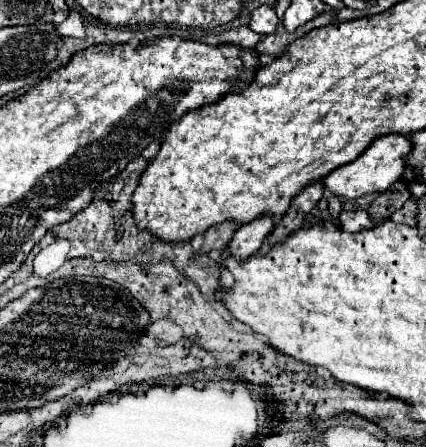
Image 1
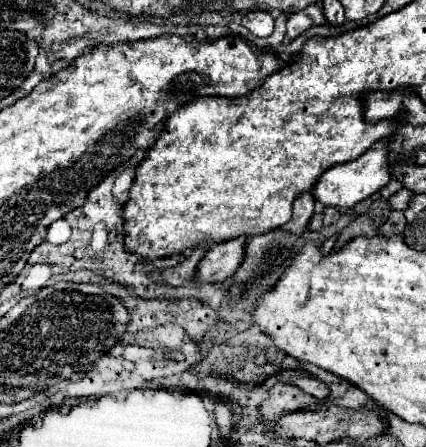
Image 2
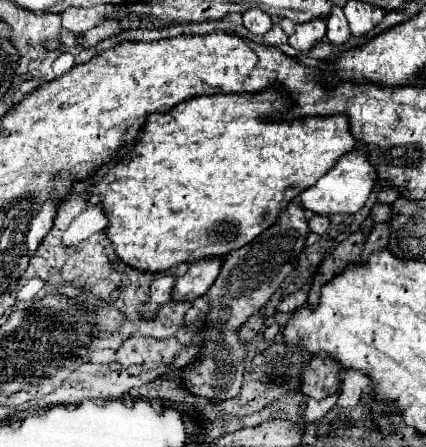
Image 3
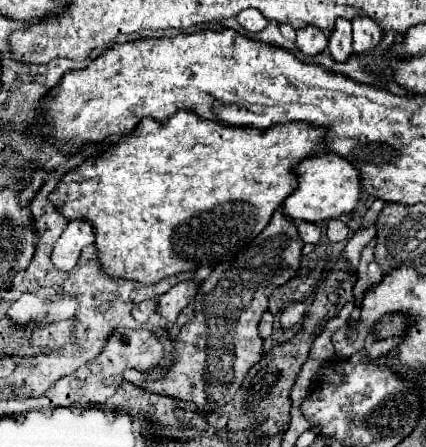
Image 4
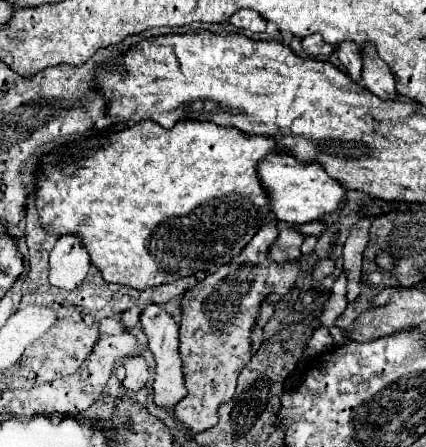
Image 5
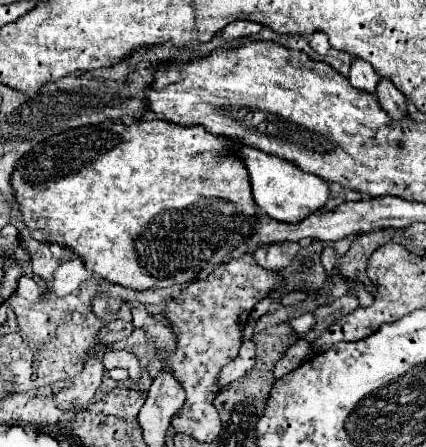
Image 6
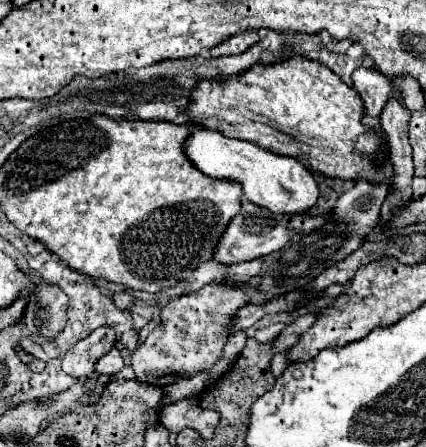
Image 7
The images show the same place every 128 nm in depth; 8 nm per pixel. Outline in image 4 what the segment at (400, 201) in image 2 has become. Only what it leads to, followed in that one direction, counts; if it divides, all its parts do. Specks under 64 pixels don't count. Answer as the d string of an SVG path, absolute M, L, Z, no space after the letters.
M370 224L366 228L360 228L354 232L354 236L348 240L346 248L344 248L344 256L350 262L350 266L356 270L358 268L358 260L360 260L360 252L362 248L376 236L376 224Z

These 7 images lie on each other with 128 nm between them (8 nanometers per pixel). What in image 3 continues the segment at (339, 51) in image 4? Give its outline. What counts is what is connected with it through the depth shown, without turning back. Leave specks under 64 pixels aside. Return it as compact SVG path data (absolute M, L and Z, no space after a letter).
M332 8L332 12L326 18L326 24L328 24L326 36L332 44L344 44L348 40L350 28L348 28L348 20L346 20L342 8Z

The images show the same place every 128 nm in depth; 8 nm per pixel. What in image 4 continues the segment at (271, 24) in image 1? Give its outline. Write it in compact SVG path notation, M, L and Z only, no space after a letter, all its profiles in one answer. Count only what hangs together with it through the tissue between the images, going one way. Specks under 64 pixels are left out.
M256 8L242 10L242 12L236 16L236 20L238 20L240 26L242 26L244 30L248 30L248 32L262 32L262 30L266 28L266 24L268 24L268 20L266 20L266 18L262 16L262 12L256 10Z

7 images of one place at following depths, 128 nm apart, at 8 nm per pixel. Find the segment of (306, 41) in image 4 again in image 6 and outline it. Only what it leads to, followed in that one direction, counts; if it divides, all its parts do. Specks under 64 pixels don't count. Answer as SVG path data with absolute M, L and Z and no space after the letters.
M316 32L316 34L312 34L310 36L310 48L314 50L314 52L318 52L318 54L330 54L330 56L336 56L336 52L332 50L332 46L328 44L328 38L320 32Z

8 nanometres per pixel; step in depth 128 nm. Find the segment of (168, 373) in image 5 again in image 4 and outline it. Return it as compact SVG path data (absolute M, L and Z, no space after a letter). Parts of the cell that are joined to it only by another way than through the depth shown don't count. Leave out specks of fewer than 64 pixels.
M182 280L158 298L158 312L168 320L168 324L172 324L182 312L182 308L188 306L188 302L198 294L198 288L200 288L200 282Z

